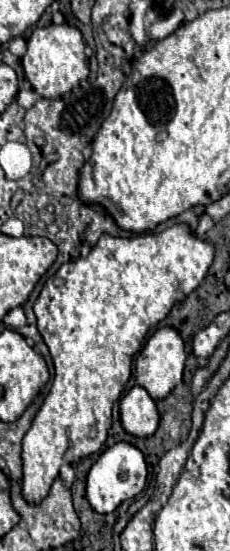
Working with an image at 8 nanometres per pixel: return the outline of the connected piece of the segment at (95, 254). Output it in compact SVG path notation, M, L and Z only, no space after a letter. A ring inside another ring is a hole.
M174 224L158 234L128 238L102 234L86 258L74 258L62 264L60 270L46 280L34 304L34 314L38 318L38 330L52 354L54 380L50 394L22 442L22 494L28 502L36 504L48 494L62 464L74 464L102 448L112 426L112 406L132 374L134 356L140 352L148 330L152 324L162 322L178 300L184 300L202 284L212 266L214 252L214 244L196 236L188 224Z

